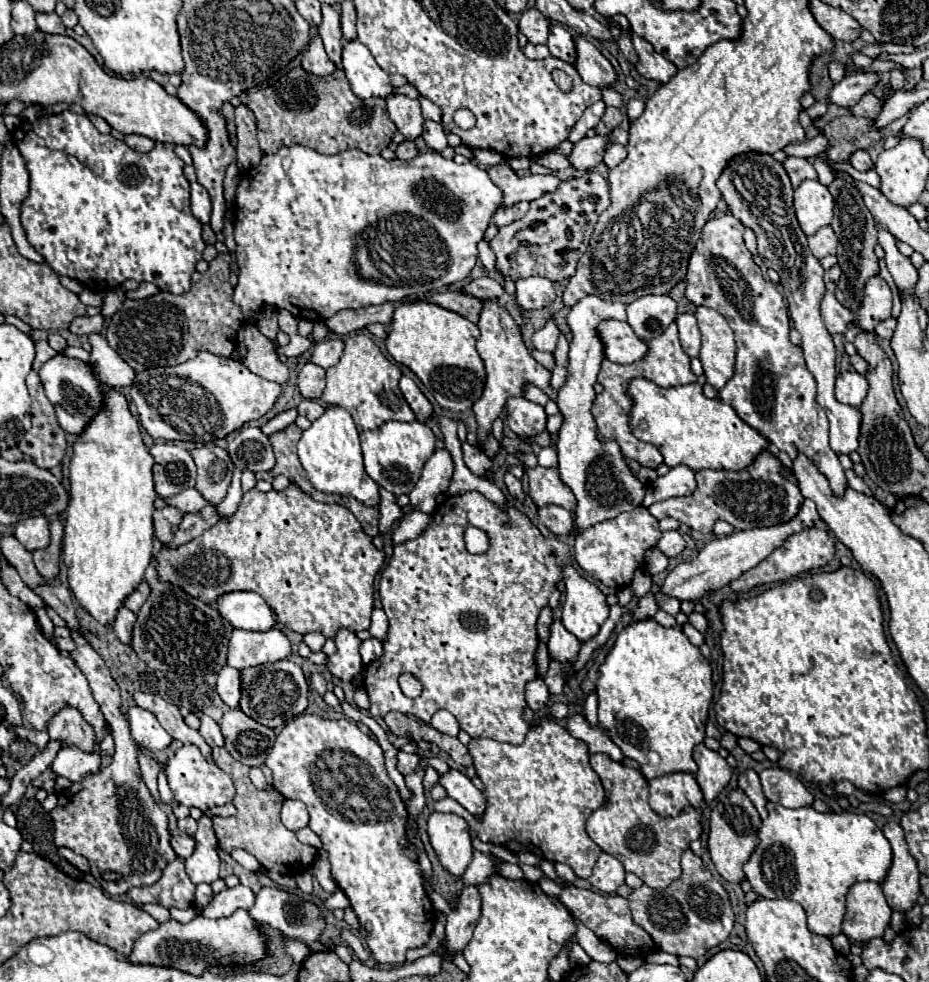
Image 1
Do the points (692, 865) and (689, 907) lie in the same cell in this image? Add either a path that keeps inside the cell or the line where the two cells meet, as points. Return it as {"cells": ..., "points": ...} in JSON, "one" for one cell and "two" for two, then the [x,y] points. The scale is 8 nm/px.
{"cells":"one","points":[[694,887]]}

